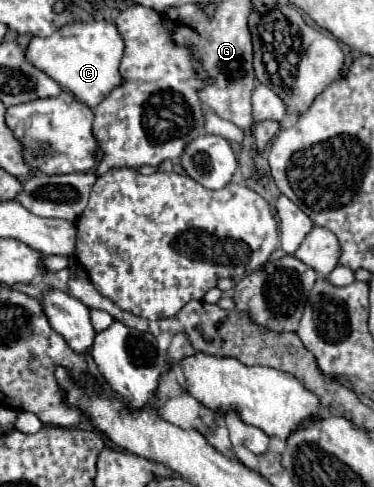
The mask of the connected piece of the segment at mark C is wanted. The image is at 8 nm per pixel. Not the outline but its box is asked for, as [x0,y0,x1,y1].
[25,21,123,107]

